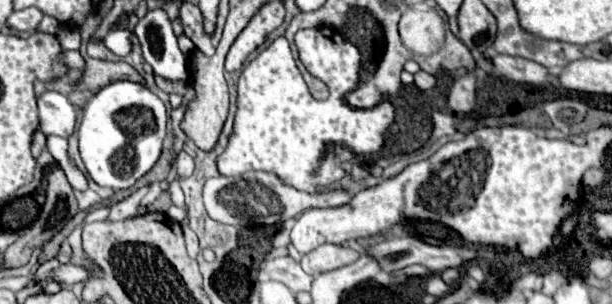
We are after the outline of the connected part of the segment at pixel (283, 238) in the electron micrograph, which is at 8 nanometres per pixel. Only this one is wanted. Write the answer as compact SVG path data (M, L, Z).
M282 228L282 230L277 231L273 236L272 250L266 255L264 260L267 260L267 256L269 256L269 254L271 254L275 248L285 248L285 250L287 250L289 246L293 246L293 244L291 244L291 230L289 229L287 232L285 232L285 230Z

